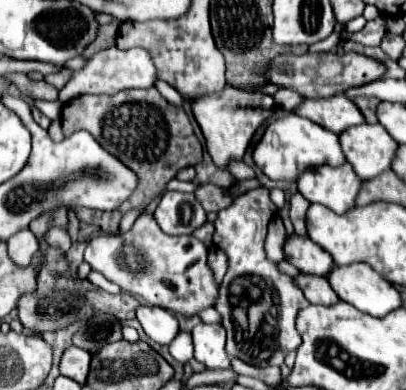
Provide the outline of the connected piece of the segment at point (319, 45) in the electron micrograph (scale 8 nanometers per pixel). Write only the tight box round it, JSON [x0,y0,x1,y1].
[309,23,343,53]

